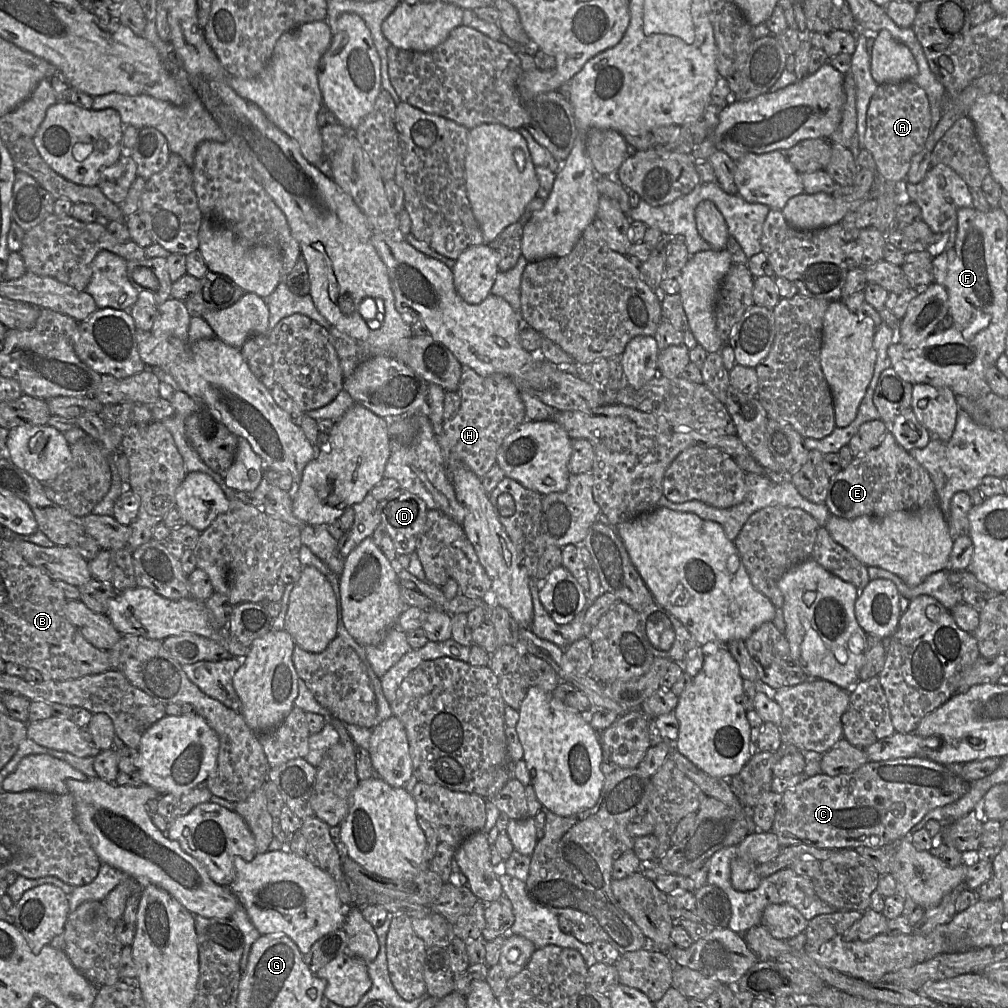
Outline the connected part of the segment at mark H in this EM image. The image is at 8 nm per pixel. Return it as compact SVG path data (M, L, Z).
M462 366L458 393L461 399L459 411L452 419L444 422L438 441L443 450L449 477L452 469L466 467L481 479L497 464L497 452L506 437L526 420L525 405L519 389L510 377L502 374L480 376L468 366Z

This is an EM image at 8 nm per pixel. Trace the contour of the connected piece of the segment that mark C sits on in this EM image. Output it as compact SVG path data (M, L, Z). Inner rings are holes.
M927 758L870 761L850 774L828 776L819 773L786 790L782 793L783 803L776 813L771 832L783 847L810 845L840 851L896 846L899 841L909 837L928 812L955 803L967 792L969 786L969 782L950 771L947 766Z

